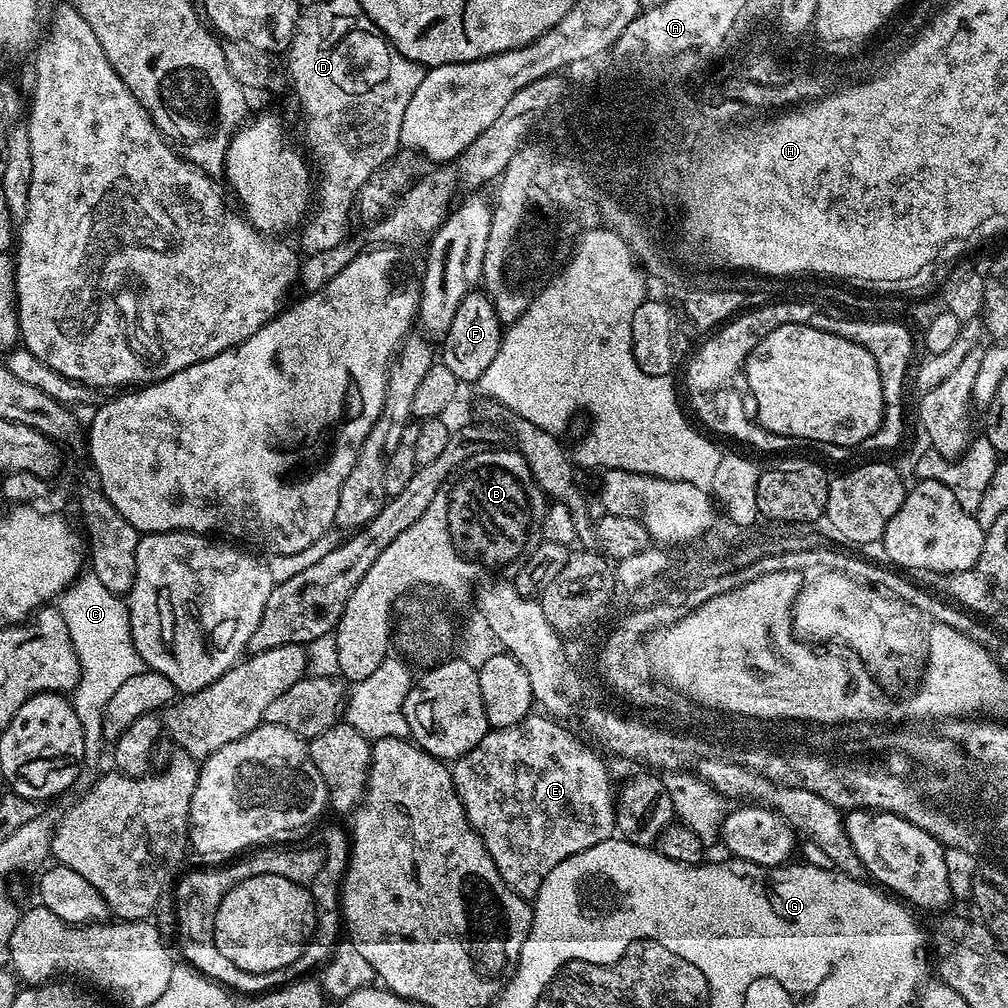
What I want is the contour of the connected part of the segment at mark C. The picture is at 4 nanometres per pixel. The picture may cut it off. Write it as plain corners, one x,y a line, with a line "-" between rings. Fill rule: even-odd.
81,575
58,597
58,607
64,616
66,630
70,630
70,642
80,663
80,681
70,699
76,708
78,722
82,722
85,753
92,754
102,747
102,722
107,703
126,678
141,672
140,655
130,634
125,597
106,590
96,576

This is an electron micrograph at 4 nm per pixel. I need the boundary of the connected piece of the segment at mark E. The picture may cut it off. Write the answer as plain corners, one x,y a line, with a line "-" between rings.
530,714
522,722
518,722
509,728
493,728
484,737
478,746
474,746
451,765
454,786
458,790
458,798
466,810
466,818
472,823
473,830
480,835
480,840
484,844
484,849
490,854
494,866
502,874
502,878
507,882
517,894
525,898
535,898
540,893
540,887
545,878
562,862
566,862
574,854
582,854
582,850
590,850
590,846
598,846
598,842
613,839
616,832
616,802
614,799
614,784
608,777
608,768
604,765
604,760
592,748
587,748
578,737
572,732
567,732
563,728
559,719
548,714

